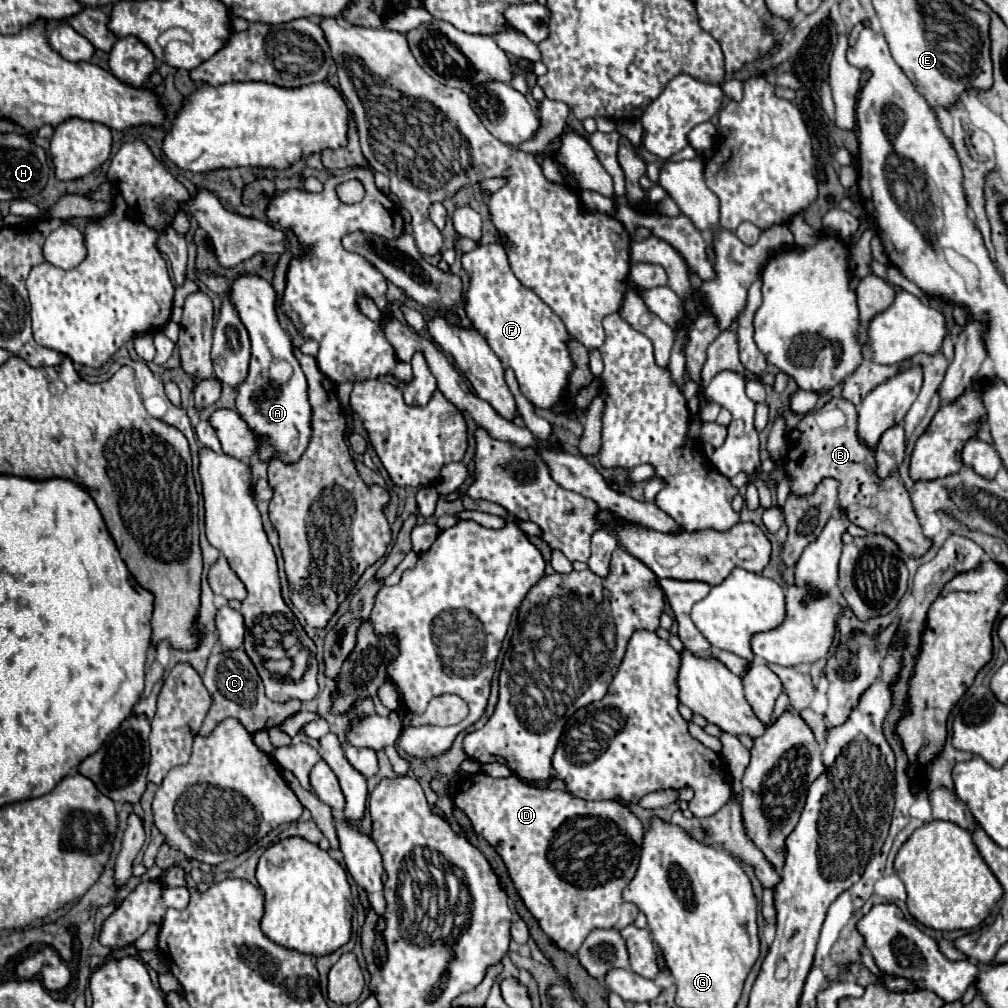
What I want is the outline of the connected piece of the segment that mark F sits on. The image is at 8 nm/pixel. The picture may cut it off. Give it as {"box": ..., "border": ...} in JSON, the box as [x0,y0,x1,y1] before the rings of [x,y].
{"box":[462,245,572,413],"border":[[[484,245],[464,253],[462,267],[470,275],[464,309],[472,327],[486,337],[502,365],[516,373],[520,391],[532,405],[564,413],[568,409],[566,385],[572,359],[566,345],[568,331],[562,319],[532,289],[520,285],[508,265],[508,255],[502,245]]]}

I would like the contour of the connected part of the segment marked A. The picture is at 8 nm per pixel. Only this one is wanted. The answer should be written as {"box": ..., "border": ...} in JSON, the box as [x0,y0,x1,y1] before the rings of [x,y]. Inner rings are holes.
{"box":[230,275,312,463],"border":[[[242,275],[232,283],[230,297],[252,341],[250,371],[238,387],[236,411],[256,437],[260,461],[268,463],[272,457],[284,463],[298,461],[312,437],[312,407],[308,405],[308,383],[294,357],[290,335],[276,315],[276,291],[262,277]]]}

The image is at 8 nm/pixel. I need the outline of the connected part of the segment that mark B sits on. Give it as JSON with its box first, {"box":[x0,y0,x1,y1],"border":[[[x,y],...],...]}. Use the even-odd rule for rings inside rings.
{"box":[784,399,930,557],"border":[[[830,399],[822,411],[828,409],[840,409],[848,423],[838,429],[822,429],[818,425],[816,413],[806,413],[798,425],[800,439],[790,447],[784,469],[790,479],[790,495],[804,497],[808,493],[814,493],[816,485],[824,477],[834,477],[838,481],[838,503],[844,513],[848,513],[848,521],[856,527],[866,529],[868,533],[886,535],[906,553],[914,557],[922,557],[930,549],[930,539],[922,535],[922,527],[916,519],[916,513],[912,509],[912,501],[908,491],[904,489],[904,483],[896,473],[888,475],[886,479],[880,479],[876,473],[876,459],[874,449],[868,449],[858,439],[858,413],[856,407],[844,399]]]}

